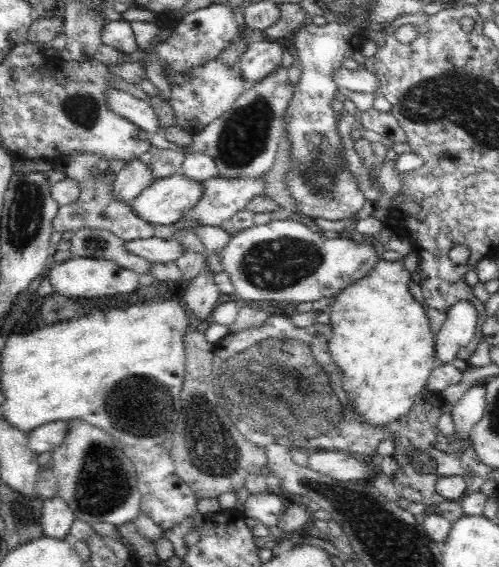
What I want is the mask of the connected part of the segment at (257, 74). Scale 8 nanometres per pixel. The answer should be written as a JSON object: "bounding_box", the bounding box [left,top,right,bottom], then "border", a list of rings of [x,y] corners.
{"bounding_box":[240,35,283,83],"border":[[[260,35],[246,43],[245,53],[240,57],[241,74],[247,83],[264,79],[282,62],[283,48],[278,42]]]}

